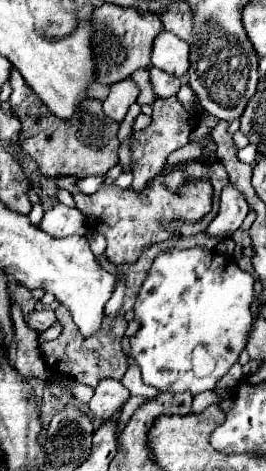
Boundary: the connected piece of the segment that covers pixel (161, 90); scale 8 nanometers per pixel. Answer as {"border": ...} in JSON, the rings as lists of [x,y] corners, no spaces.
{"border":[[[149,67],[149,73],[151,73],[151,81],[153,81],[153,89],[157,93],[157,97],[171,97],[171,95],[177,95],[179,87],[181,87],[181,79],[179,77],[173,77],[171,73],[165,73],[157,67]]]}

